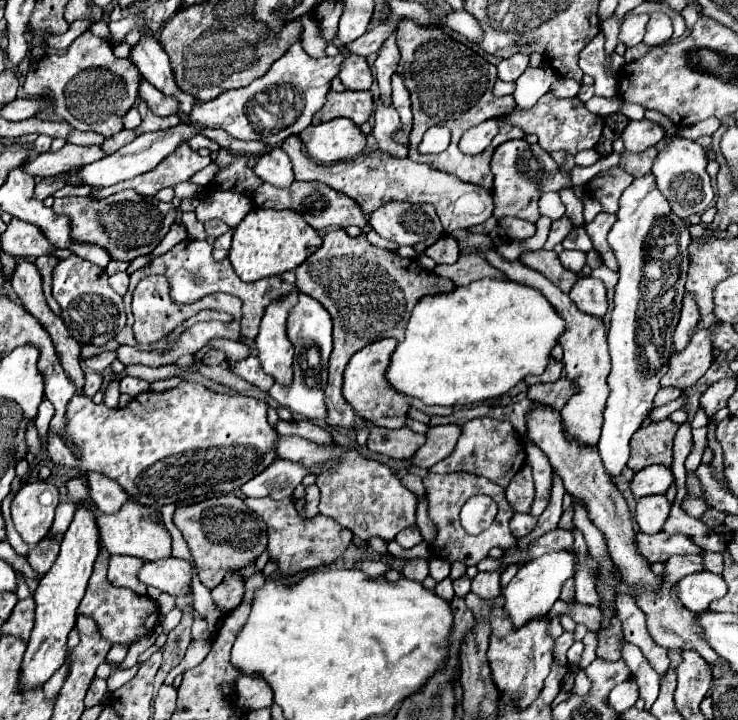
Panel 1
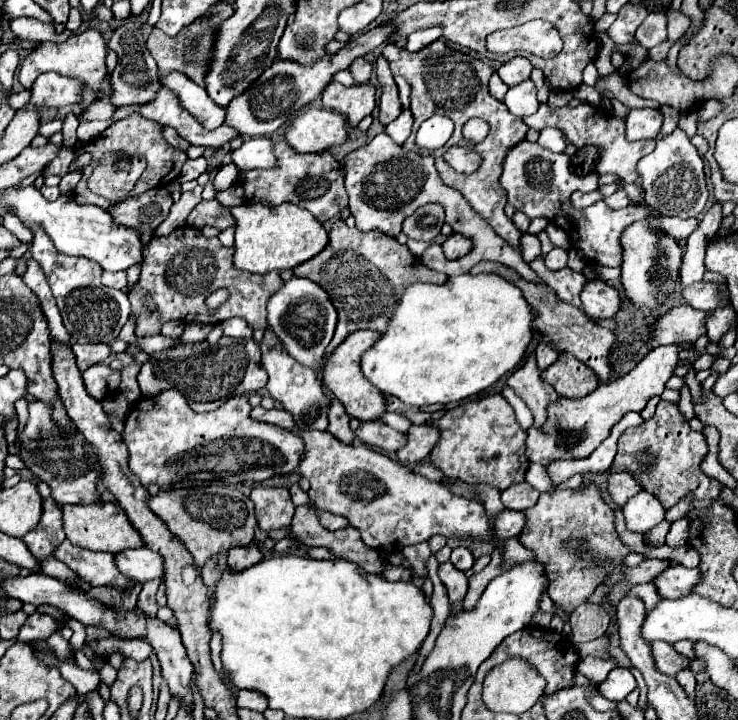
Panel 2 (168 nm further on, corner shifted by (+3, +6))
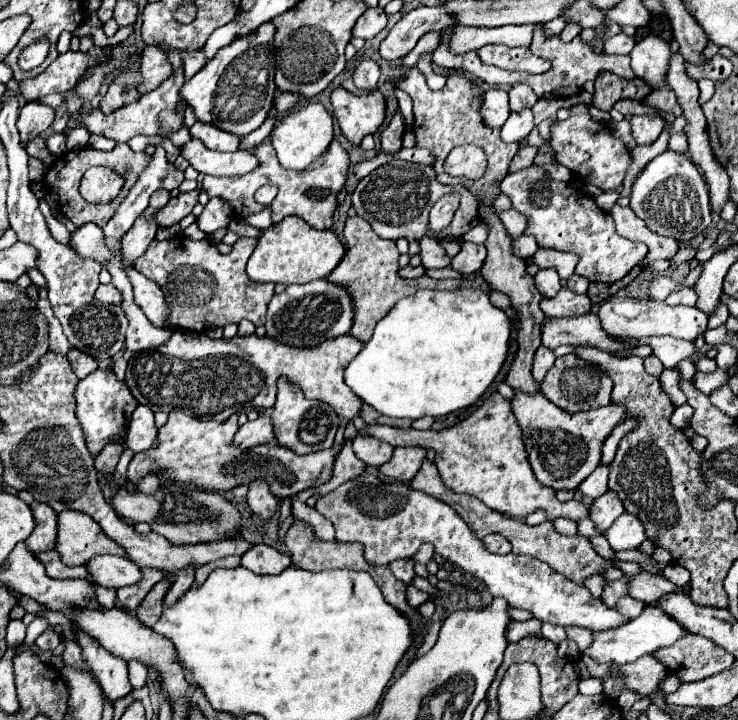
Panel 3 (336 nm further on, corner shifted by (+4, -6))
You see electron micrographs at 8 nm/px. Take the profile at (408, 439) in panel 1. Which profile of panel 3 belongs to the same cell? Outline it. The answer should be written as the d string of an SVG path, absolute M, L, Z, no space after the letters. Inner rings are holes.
M357 434L353 440L353 452L369 466L381 466L393 456L393 446L367 436L367 434Z

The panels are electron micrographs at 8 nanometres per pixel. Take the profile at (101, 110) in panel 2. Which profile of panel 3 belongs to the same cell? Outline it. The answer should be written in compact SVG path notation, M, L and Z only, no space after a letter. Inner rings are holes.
M73 128L67 134L67 150L77 150L83 148L89 140L89 132L85 132L85 128Z

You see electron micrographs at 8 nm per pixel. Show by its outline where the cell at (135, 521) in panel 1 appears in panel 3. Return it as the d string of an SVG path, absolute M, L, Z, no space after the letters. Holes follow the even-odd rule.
M65 510L59 514L57 552L67 566L89 564L93 556L101 554L125 556L125 550L117 542L109 540L93 518L75 510Z

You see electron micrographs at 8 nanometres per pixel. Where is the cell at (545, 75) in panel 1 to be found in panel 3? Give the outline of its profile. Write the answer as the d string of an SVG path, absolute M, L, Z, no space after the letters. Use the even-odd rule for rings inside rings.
M523 108L521 112L511 112L501 128L501 138L505 142L519 142L521 138L529 136L533 126L535 124L533 124L531 108Z

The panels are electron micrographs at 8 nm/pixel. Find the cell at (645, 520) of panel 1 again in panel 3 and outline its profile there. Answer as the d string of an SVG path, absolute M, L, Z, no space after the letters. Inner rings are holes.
M623 512L605 532L605 536L613 550L639 548L639 544L647 540L645 526L641 526L641 520L637 520L637 516L633 516L631 512Z

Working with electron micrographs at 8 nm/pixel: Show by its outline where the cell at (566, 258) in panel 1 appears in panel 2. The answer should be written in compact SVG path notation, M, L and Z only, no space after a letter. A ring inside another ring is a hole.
M554 248L544 256L544 264L548 270L562 270L568 262L568 252L564 248Z

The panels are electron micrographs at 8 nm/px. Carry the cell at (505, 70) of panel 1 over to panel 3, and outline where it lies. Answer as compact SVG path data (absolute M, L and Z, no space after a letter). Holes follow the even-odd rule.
M527 84L511 86L511 90L509 90L509 104L511 104L513 112L517 112L521 108L531 108L535 102L537 102L537 96Z

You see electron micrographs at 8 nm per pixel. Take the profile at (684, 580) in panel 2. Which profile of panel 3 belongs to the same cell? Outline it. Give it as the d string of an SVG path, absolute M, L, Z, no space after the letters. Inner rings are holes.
M641 572L641 574L629 578L629 594L633 598L645 602L647 606L657 604L657 600L661 600L661 596L667 596L673 592L677 592L675 584L669 584L669 580L665 580L663 576Z

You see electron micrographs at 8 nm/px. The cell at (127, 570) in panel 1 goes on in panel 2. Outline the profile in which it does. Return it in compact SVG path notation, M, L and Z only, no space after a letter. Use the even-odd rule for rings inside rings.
M64 540L52 556L92 586L110 584L114 588L128 588L134 584L132 580L126 580L118 568L114 568L114 554L110 552L86 552L84 548L74 548L68 540Z

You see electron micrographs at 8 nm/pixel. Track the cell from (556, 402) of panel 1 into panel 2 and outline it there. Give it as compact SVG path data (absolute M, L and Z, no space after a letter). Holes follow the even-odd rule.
M562 354L550 368L542 372L542 378L554 386L560 396L582 398L594 392L600 384L598 376L570 354Z

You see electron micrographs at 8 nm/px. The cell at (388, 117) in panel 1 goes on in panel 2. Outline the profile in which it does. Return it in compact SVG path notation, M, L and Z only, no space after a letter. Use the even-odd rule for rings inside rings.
M402 112L390 126L384 128L384 132L386 132L396 144L404 144L404 140L410 136L410 128L412 128L412 114L410 114L410 112Z

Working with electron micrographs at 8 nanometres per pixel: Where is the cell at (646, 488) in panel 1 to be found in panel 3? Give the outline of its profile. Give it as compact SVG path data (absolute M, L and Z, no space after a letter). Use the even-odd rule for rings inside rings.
M609 490L593 502L591 520L595 522L597 528L601 528L605 532L623 512L625 512L625 508L623 508L621 500L617 498L617 494L613 490Z

